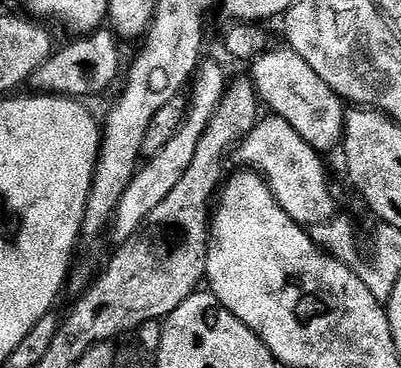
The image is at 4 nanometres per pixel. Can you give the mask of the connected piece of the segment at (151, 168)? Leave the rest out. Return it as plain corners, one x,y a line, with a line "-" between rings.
202,62
193,72
191,86
187,91
189,99
187,98
185,119
179,125
175,137
171,137
171,141
167,141
167,145
163,145
163,149
159,149
159,153
155,153
155,157
146,159
140,164
131,185
127,185
123,197
113,211
107,235
108,238
114,239
114,244
125,243
131,236
136,235
144,227
145,219
151,213
151,209
155,209
155,205
159,205
159,201
163,201
163,197
167,197
167,193
171,193
171,189
175,189
175,185
179,185
179,177
183,177
183,173
187,173
187,169
195,157
195,149
199,145
215,109
225,96
226,86
225,71
217,63

